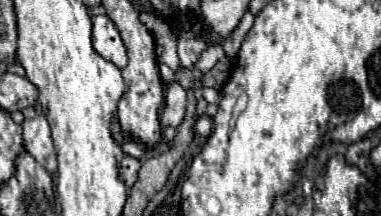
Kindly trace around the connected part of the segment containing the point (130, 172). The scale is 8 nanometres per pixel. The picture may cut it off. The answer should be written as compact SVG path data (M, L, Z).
M124 156L122 164L120 164L120 178L124 180L124 184L126 184L128 188L132 188L132 186L134 186L134 180L136 180L138 168L140 168L140 162L138 162L136 158Z

